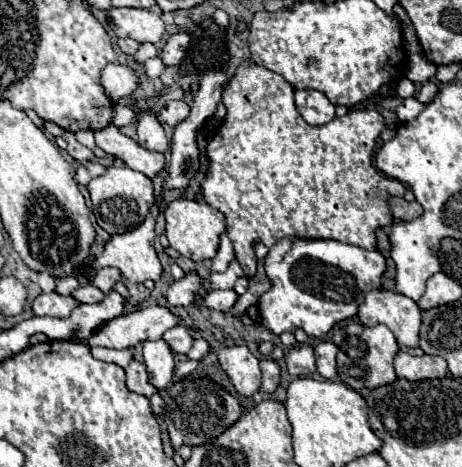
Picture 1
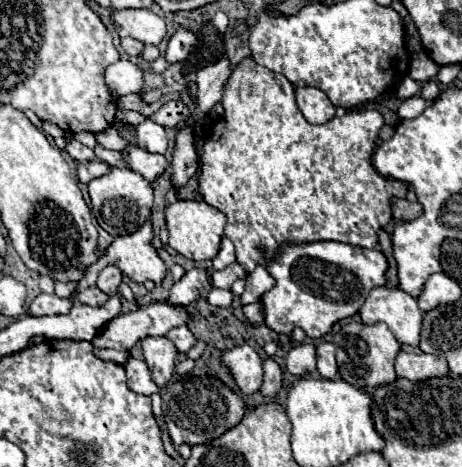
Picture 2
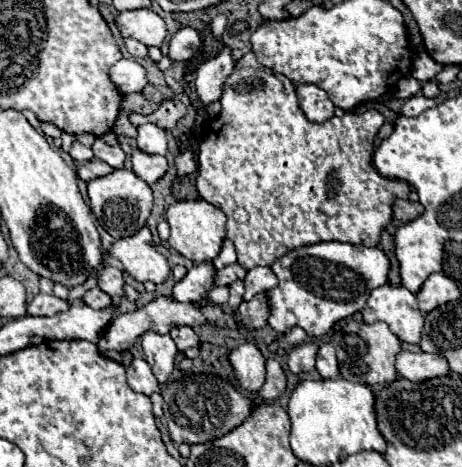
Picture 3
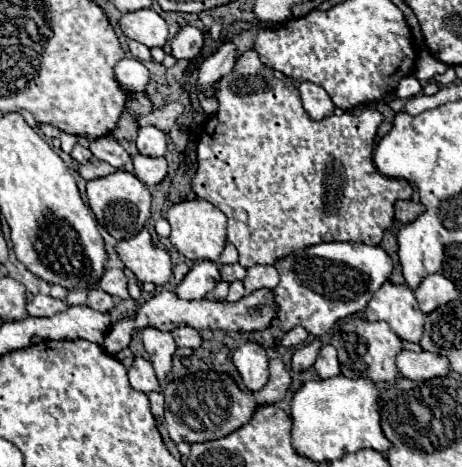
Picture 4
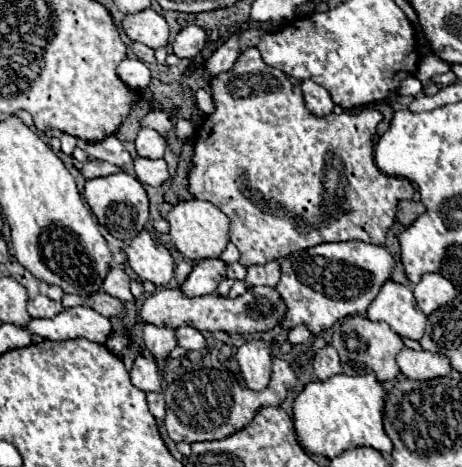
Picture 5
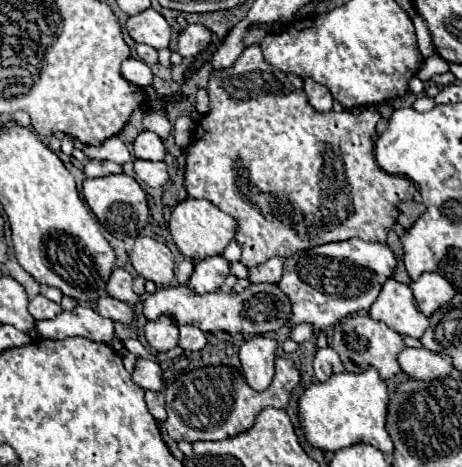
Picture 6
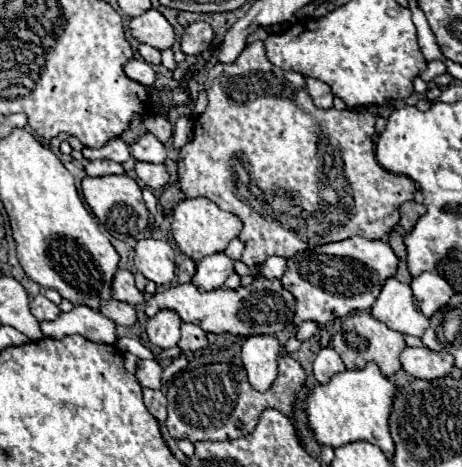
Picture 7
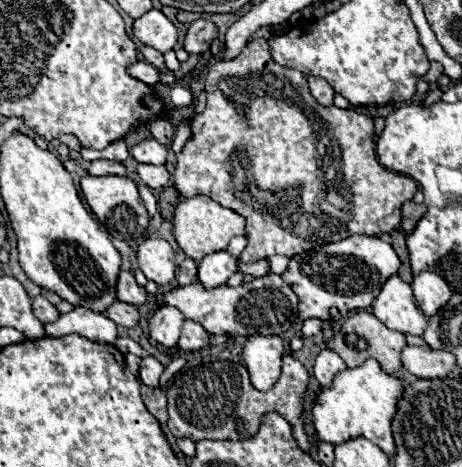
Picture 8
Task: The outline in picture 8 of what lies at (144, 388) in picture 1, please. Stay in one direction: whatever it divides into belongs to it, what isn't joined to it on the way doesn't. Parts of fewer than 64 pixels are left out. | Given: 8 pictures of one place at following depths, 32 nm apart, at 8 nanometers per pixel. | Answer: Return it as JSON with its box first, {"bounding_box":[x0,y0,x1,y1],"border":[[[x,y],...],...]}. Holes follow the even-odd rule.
{"bounding_box":[140,356,164,388],"border":[[[146,356],[146,358],[142,358],[142,364],[140,364],[140,378],[144,384],[158,388],[158,378],[160,378],[162,370],[164,370],[164,366],[160,364],[158,358]]]}

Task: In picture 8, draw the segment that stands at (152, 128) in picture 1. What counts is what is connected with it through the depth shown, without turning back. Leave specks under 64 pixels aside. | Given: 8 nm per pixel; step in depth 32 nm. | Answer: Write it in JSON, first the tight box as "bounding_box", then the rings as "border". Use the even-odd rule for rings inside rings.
{"bounding_box":[132,138,168,164],"border":[[[148,138],[132,148],[132,156],[140,164],[166,164],[168,148],[162,146],[160,142],[156,142],[154,138]]]}

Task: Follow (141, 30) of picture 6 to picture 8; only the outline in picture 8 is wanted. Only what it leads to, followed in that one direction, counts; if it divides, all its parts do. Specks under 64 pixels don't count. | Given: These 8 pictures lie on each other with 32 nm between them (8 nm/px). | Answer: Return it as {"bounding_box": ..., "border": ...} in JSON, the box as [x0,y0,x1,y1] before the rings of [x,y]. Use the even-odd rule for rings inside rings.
{"bounding_box":[134,8,178,52],"border":[[[152,8],[134,22],[134,36],[142,44],[152,46],[158,52],[168,52],[178,42],[176,26],[162,14],[162,10],[156,8]]]}

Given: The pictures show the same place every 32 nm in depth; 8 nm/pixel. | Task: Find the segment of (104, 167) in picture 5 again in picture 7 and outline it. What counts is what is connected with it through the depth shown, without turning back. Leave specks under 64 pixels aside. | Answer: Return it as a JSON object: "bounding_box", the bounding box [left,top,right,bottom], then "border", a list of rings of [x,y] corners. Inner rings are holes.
{"bounding_box":[86,160,124,176],"border":[[[92,160],[86,164],[88,176],[108,176],[108,174],[124,174],[122,164],[110,160]]]}

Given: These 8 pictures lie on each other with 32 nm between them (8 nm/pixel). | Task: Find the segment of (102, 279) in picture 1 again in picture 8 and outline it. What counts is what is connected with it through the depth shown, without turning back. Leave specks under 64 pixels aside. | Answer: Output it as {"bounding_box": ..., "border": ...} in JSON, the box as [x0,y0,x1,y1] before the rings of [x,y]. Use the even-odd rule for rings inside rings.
{"bounding_box":[118,272,148,306],"border":[[[120,272],[120,276],[118,276],[118,300],[134,304],[134,306],[142,306],[148,302],[146,288],[138,286],[132,272]]]}

